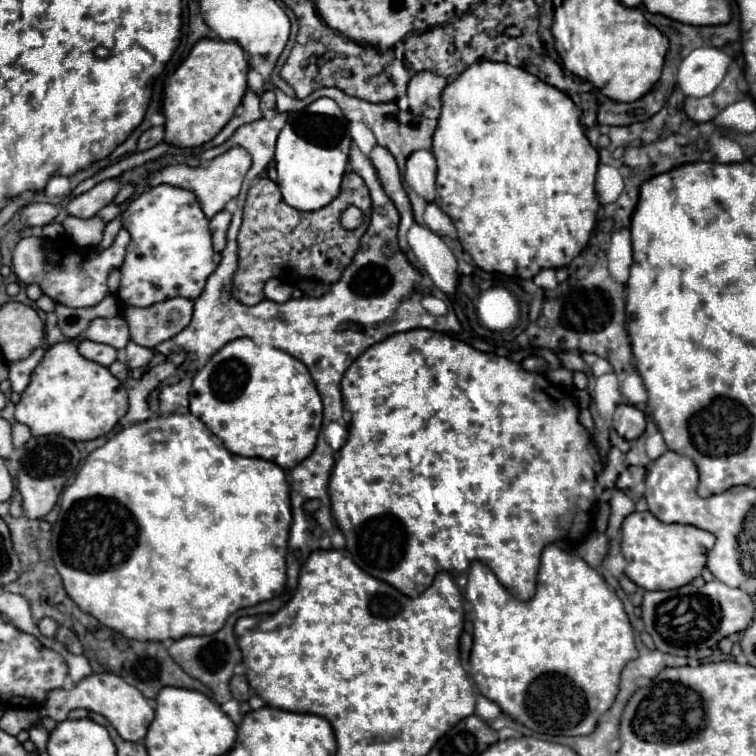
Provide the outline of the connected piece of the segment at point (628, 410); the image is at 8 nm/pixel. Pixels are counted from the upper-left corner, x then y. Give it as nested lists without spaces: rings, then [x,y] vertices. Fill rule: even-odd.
[[[617,405],[613,413],[613,427],[623,439],[637,439],[645,431],[645,415],[635,405]]]

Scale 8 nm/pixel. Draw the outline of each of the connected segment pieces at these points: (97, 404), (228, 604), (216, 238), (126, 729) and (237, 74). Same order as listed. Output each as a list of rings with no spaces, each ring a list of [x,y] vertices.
[[[61,341],[47,349],[43,361],[33,371],[29,387],[21,393],[21,399],[15,405],[15,419],[27,425],[35,437],[61,435],[71,441],[91,441],[107,435],[125,413],[127,413],[127,391],[123,383],[115,379],[107,367],[101,367],[95,361],[85,361],[85,357],[77,353],[77,345],[73,341]]]
[[[187,413],[187,415],[161,415],[147,423],[135,423],[109,439],[103,447],[91,451],[83,461],[75,481],[65,487],[61,495],[61,513],[51,529],[51,549],[53,563],[59,571],[67,595],[77,603],[83,613],[93,615],[105,627],[137,641],[165,641],[181,639],[187,635],[213,635],[217,633],[227,617],[243,607],[257,605],[261,601],[277,597],[285,587],[285,555],[287,539],[291,527],[291,503],[289,503],[289,483],[283,469],[265,459],[249,459],[233,455],[225,449],[223,441],[213,435],[207,425]]]
[[[221,211],[217,213],[209,227],[211,227],[211,235],[213,235],[213,249],[219,253],[225,249],[225,235],[227,235],[227,229],[229,229],[229,223],[231,223],[231,215],[227,211]]]
[[[93,673],[85,679],[81,679],[79,683],[75,683],[71,689],[49,691],[45,703],[41,705],[39,715],[51,717],[55,721],[65,721],[69,711],[77,709],[77,707],[101,713],[125,741],[141,741],[147,733],[149,723],[153,721],[153,707],[141,695],[141,691],[133,689],[133,685],[127,685],[125,681],[121,681],[121,677],[117,677],[113,673],[99,673],[99,675]]]
[[[221,39],[197,41],[165,87],[165,143],[175,147],[199,147],[211,141],[235,115],[247,91],[247,71],[245,51],[237,43]]]

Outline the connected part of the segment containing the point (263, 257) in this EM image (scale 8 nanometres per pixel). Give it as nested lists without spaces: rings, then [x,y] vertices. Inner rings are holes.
[[[345,173],[341,183],[341,193],[323,209],[303,213],[289,207],[279,191],[279,185],[269,177],[259,177],[253,181],[243,213],[243,225],[239,231],[239,267],[233,275],[231,293],[243,305],[257,305],[263,297],[263,285],[271,277],[285,277],[289,271],[299,277],[313,277],[321,283],[335,283],[345,267],[351,263],[355,251],[359,249],[359,239],[369,227],[371,217],[371,197],[369,189],[357,173]],[[355,205],[363,211],[365,221],[355,231],[345,231],[339,223],[339,215],[345,207]]]

